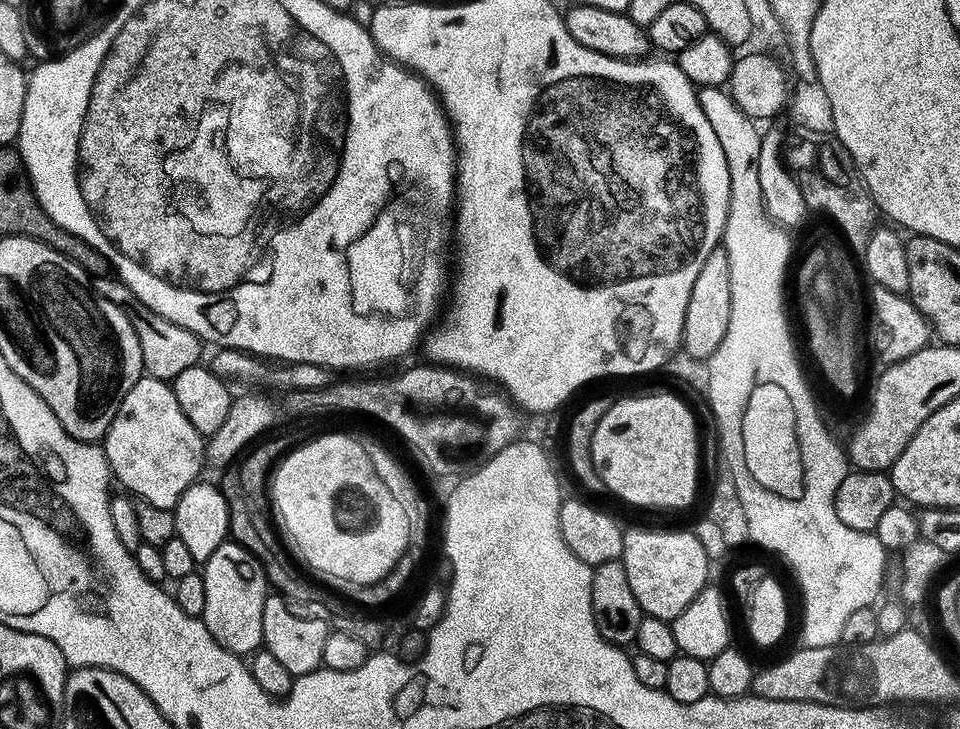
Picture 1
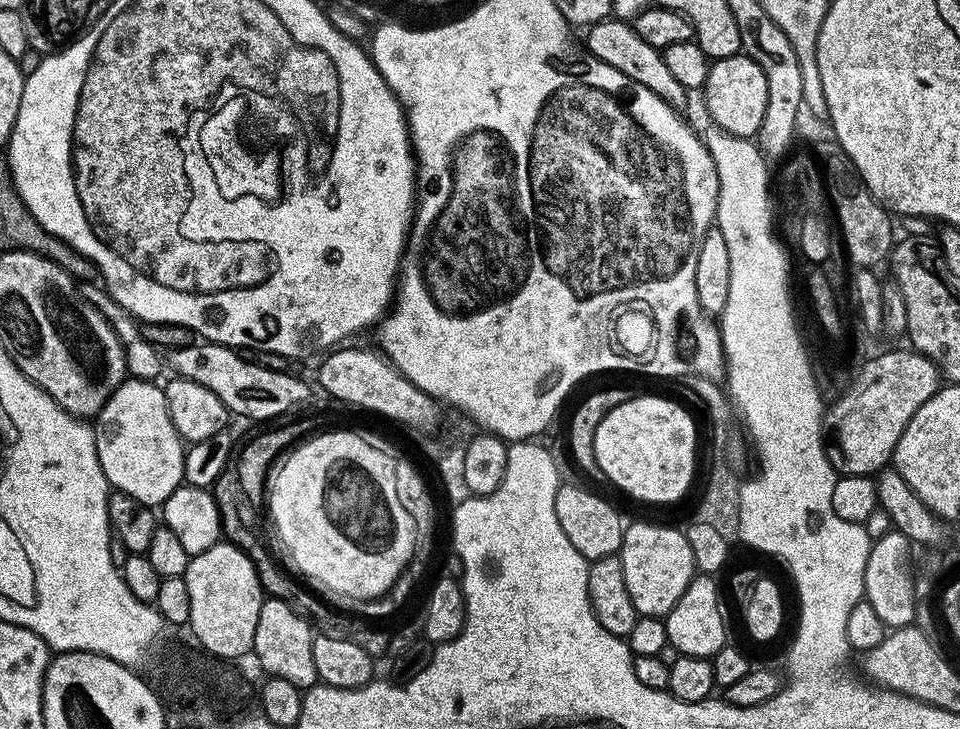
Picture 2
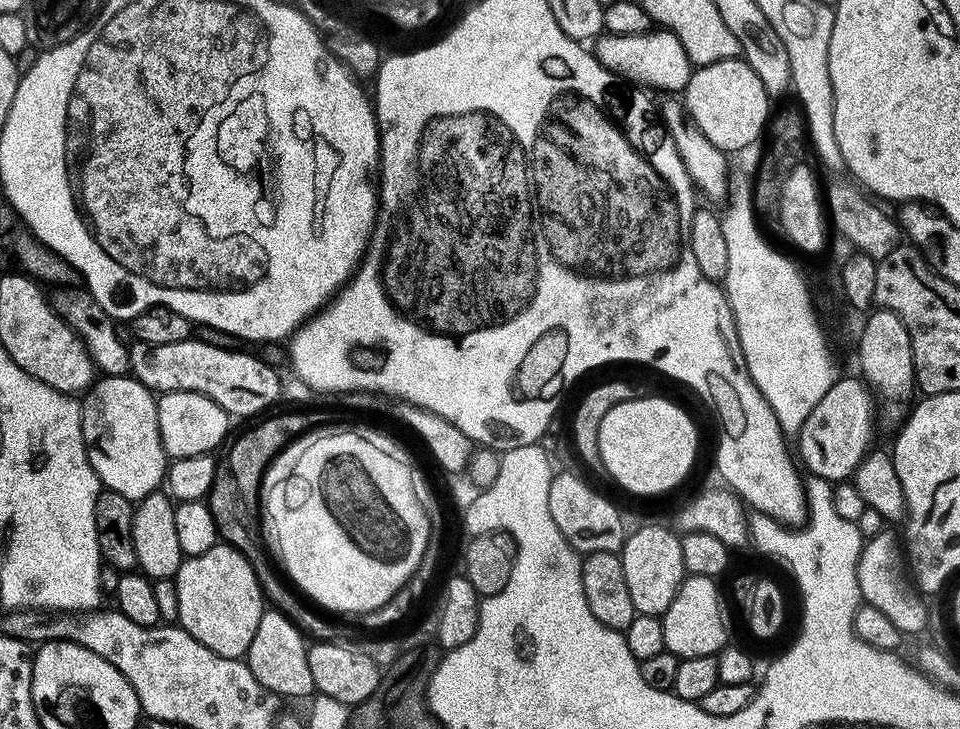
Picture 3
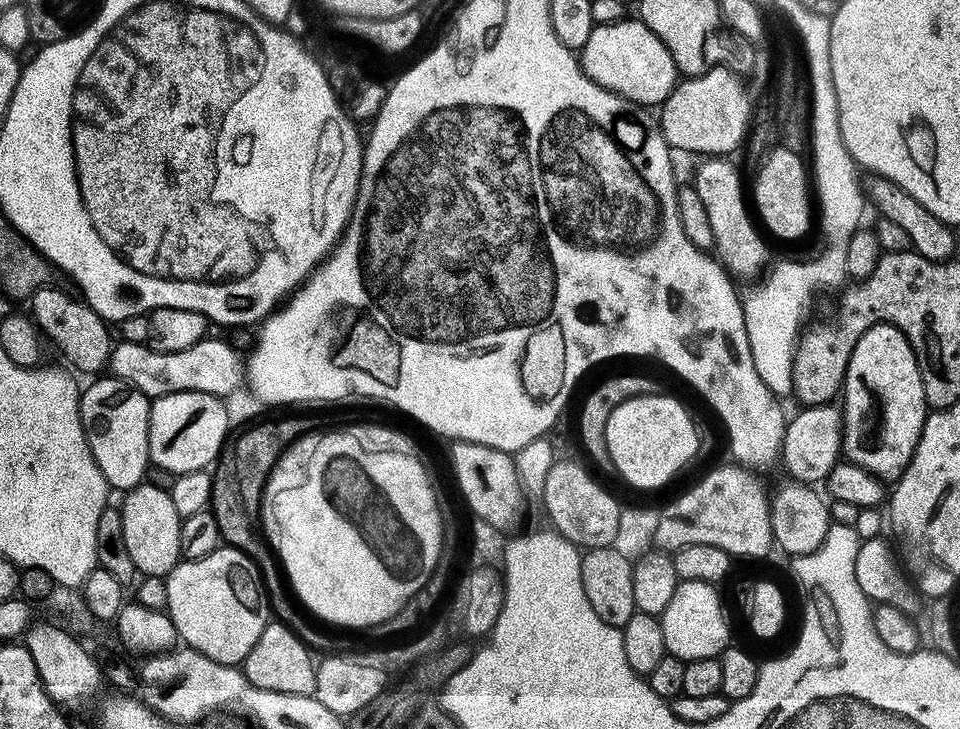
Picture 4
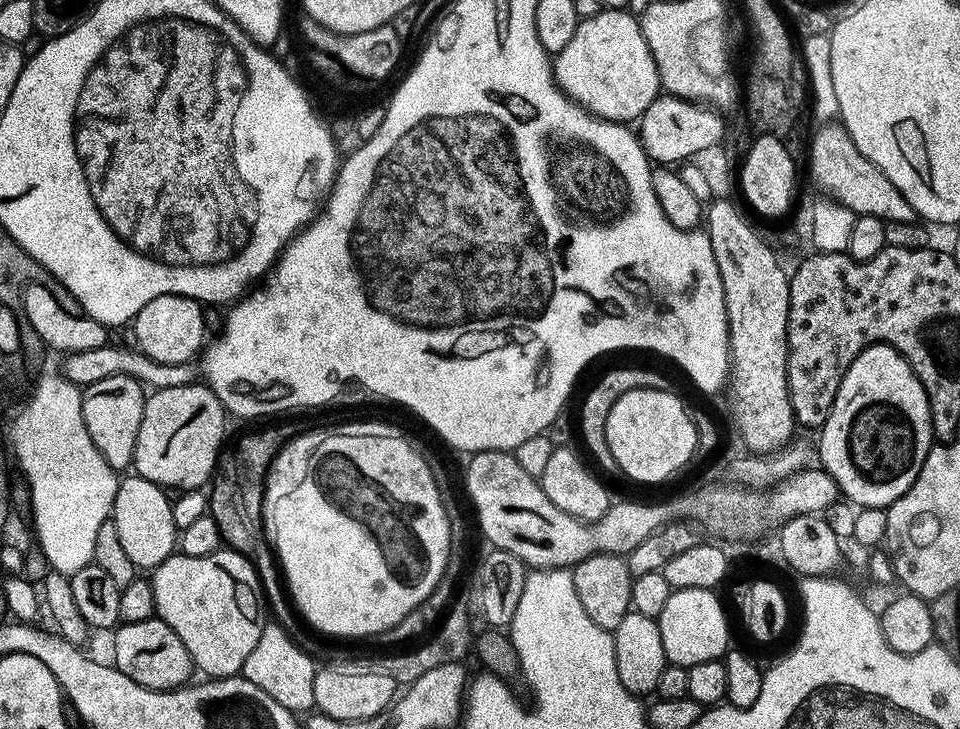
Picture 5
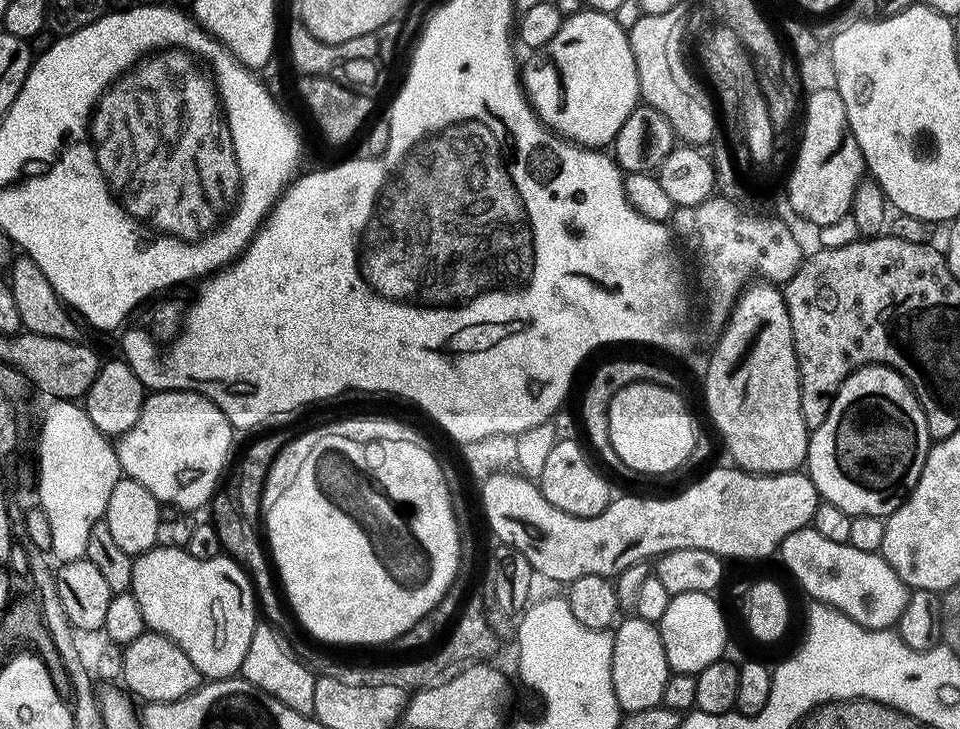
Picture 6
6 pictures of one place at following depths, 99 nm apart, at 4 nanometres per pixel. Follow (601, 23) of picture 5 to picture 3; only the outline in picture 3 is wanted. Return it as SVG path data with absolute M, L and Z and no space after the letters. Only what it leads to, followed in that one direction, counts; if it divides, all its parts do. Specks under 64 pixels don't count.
M649 30L633 36L601 35L595 41L594 55L617 77L627 78L649 89L661 88L664 92L672 92L668 94L683 93L694 71L686 50L682 50L682 42L678 42L672 32L663 30Z

